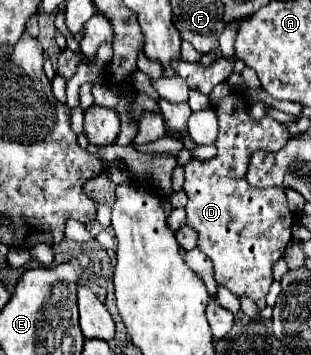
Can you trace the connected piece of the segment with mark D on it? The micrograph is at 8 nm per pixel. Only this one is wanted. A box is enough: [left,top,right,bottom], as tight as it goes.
[183,92,295,302]

